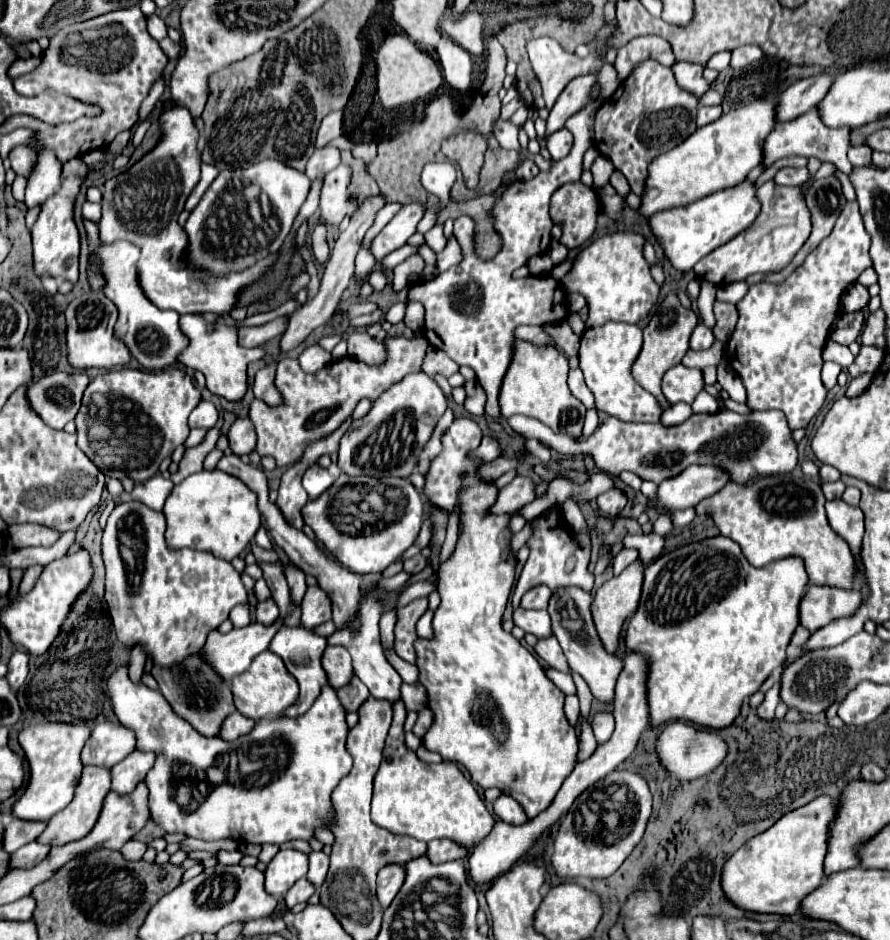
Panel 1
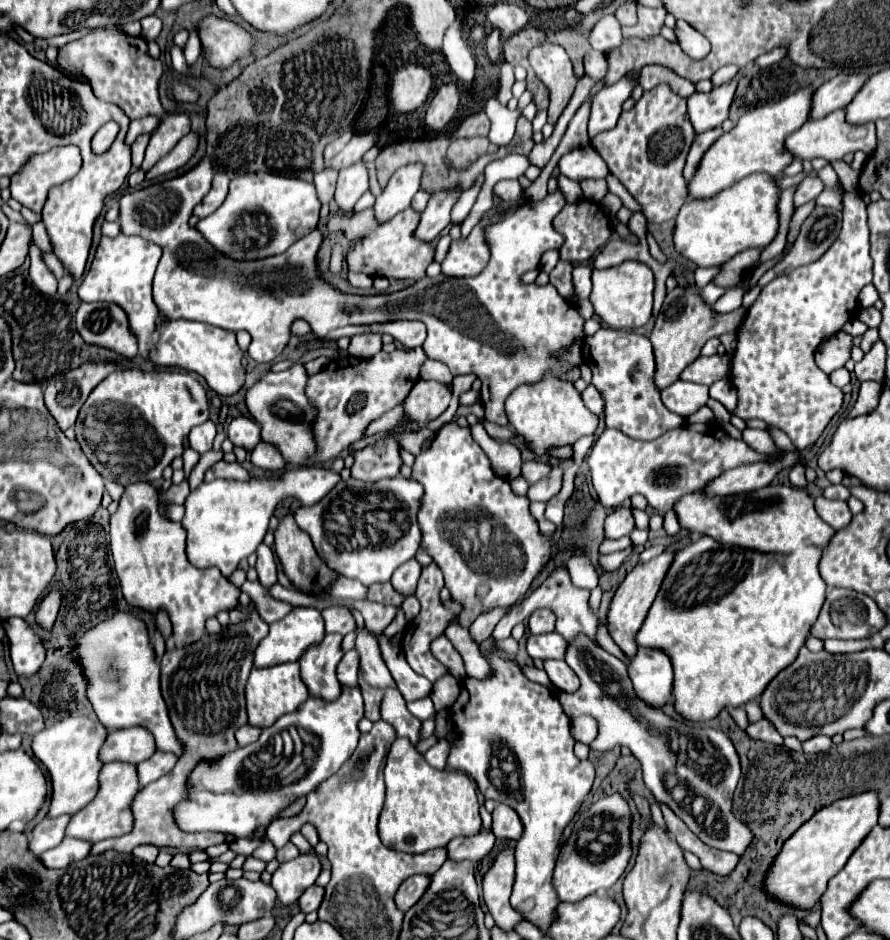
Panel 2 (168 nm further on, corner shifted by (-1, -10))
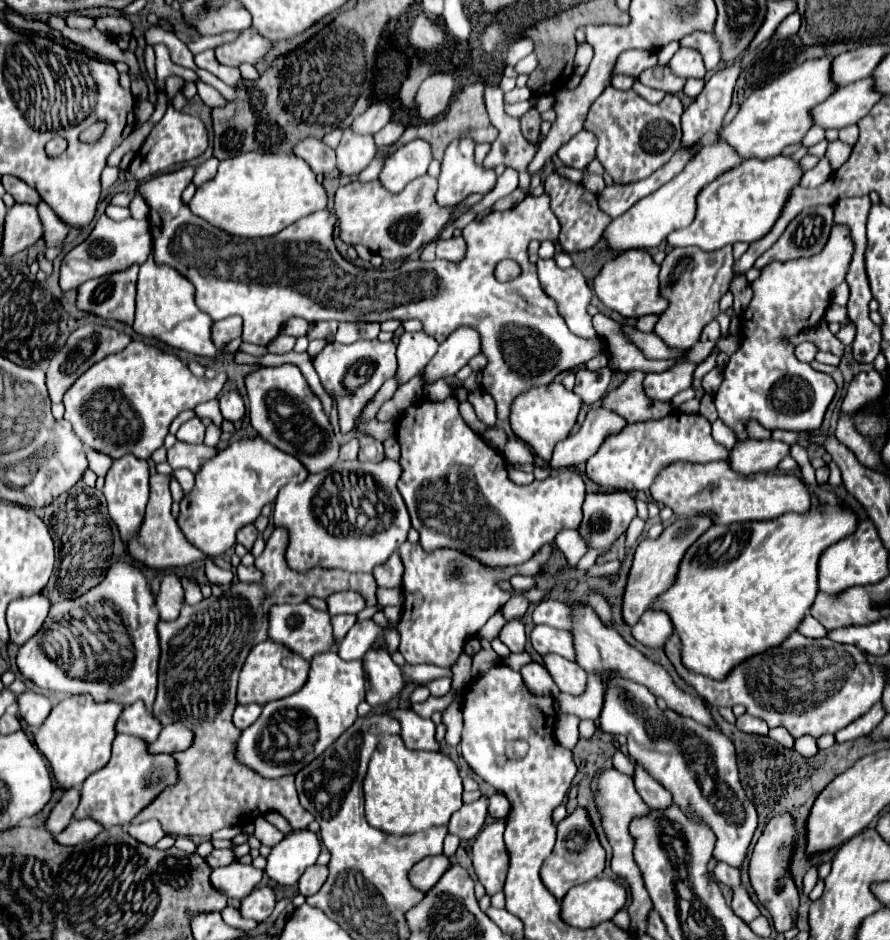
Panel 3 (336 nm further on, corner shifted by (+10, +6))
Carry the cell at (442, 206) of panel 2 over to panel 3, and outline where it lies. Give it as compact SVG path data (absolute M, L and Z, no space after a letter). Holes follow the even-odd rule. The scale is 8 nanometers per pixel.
M470 138L454 140L446 148L436 192L440 206L456 206L470 194L486 194L496 186L494 170L484 170L476 164L474 148L476 142Z

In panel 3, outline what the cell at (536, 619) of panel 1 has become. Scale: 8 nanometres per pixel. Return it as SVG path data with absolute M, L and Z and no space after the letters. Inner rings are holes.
M536 626L530 634L532 646L540 656L546 654L560 654L568 660L576 660L574 652L574 640L568 630L556 630L548 626Z

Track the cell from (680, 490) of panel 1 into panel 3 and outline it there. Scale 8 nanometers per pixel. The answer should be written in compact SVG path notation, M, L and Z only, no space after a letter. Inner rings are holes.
M754 440L736 442L730 452L730 464L740 474L756 474L776 470L778 462L790 454L790 444L778 440Z

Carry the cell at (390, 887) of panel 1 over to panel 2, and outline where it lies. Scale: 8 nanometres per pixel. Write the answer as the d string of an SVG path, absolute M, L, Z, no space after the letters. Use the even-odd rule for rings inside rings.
M423 874L409 876L401 884L399 892L395 892L395 904L399 904L399 910L405 912L407 908L411 908L419 900L419 896L425 892L427 886L429 886L429 876L423 876Z

